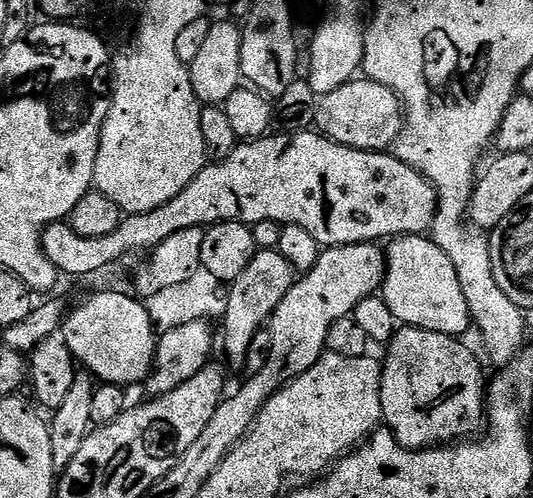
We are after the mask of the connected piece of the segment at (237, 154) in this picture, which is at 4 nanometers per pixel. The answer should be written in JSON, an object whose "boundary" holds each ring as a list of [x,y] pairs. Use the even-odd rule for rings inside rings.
{"boundary":[[[301,130],[298,134],[272,132],[263,138],[241,141],[230,156],[219,159],[215,164],[204,165],[198,176],[194,176],[194,180],[190,180],[190,184],[186,184],[174,200],[162,204],[162,208],[121,217],[120,226],[108,236],[80,236],[67,221],[61,220],[47,226],[40,239],[46,260],[50,260],[61,275],[84,278],[87,274],[96,274],[114,265],[127,254],[136,254],[139,250],[152,251],[162,244],[162,240],[174,236],[174,232],[199,226],[207,228],[217,222],[247,224],[251,218],[257,218],[259,222],[278,222],[281,227],[306,228],[306,232],[310,232],[310,236],[314,236],[314,240],[318,240],[324,248],[361,246],[363,242],[380,240],[376,238],[391,240],[402,234],[427,235],[436,215],[436,199],[436,190],[424,179],[424,175],[407,166],[395,153],[340,146],[312,130]]]}

